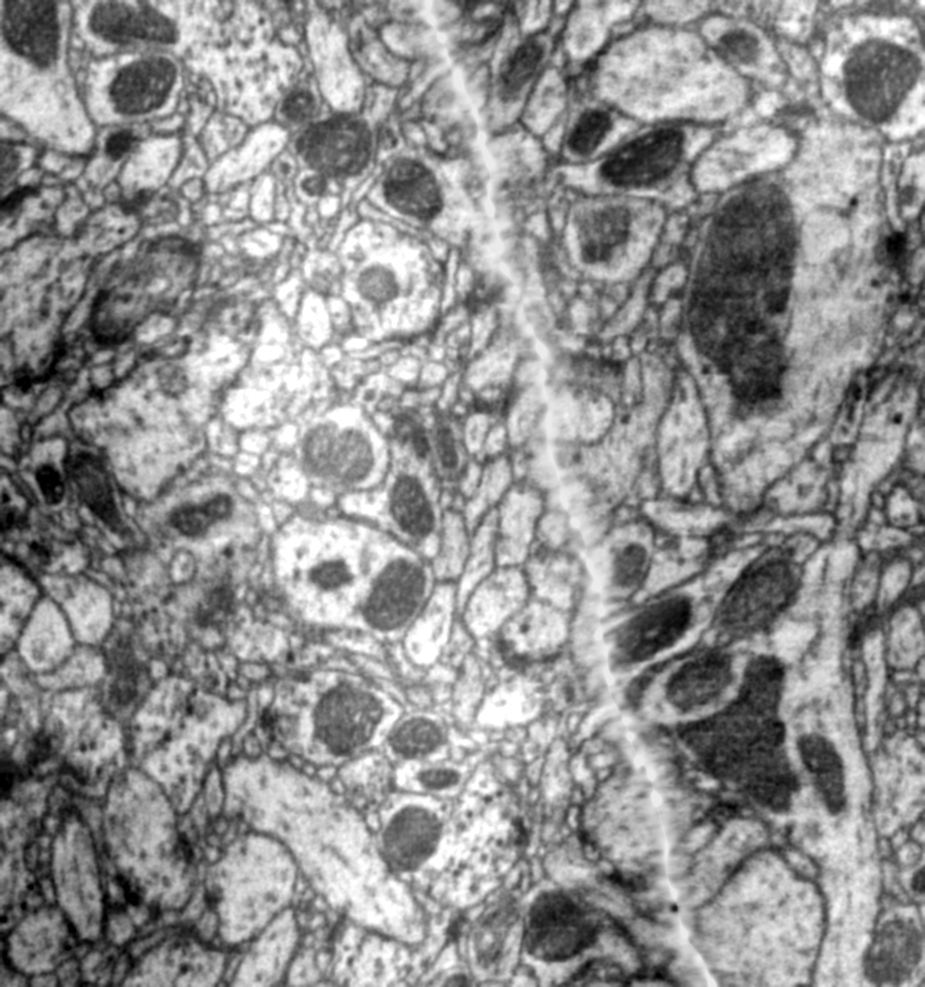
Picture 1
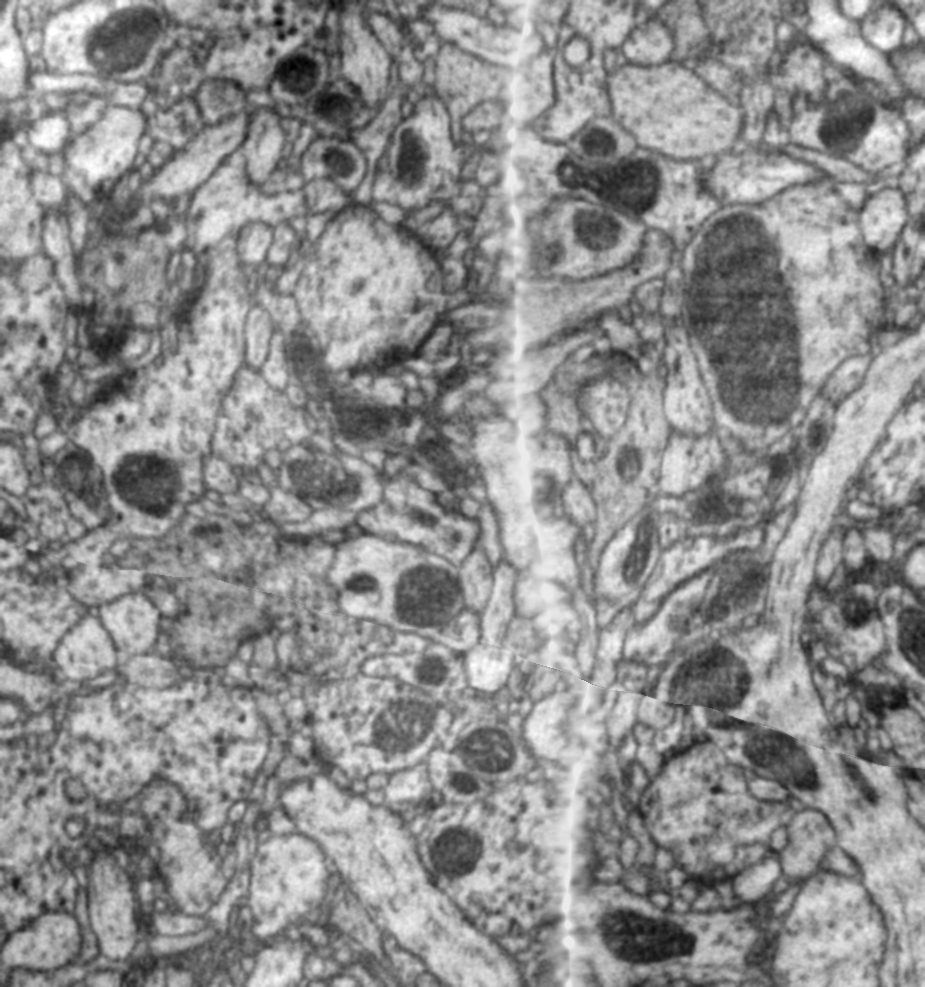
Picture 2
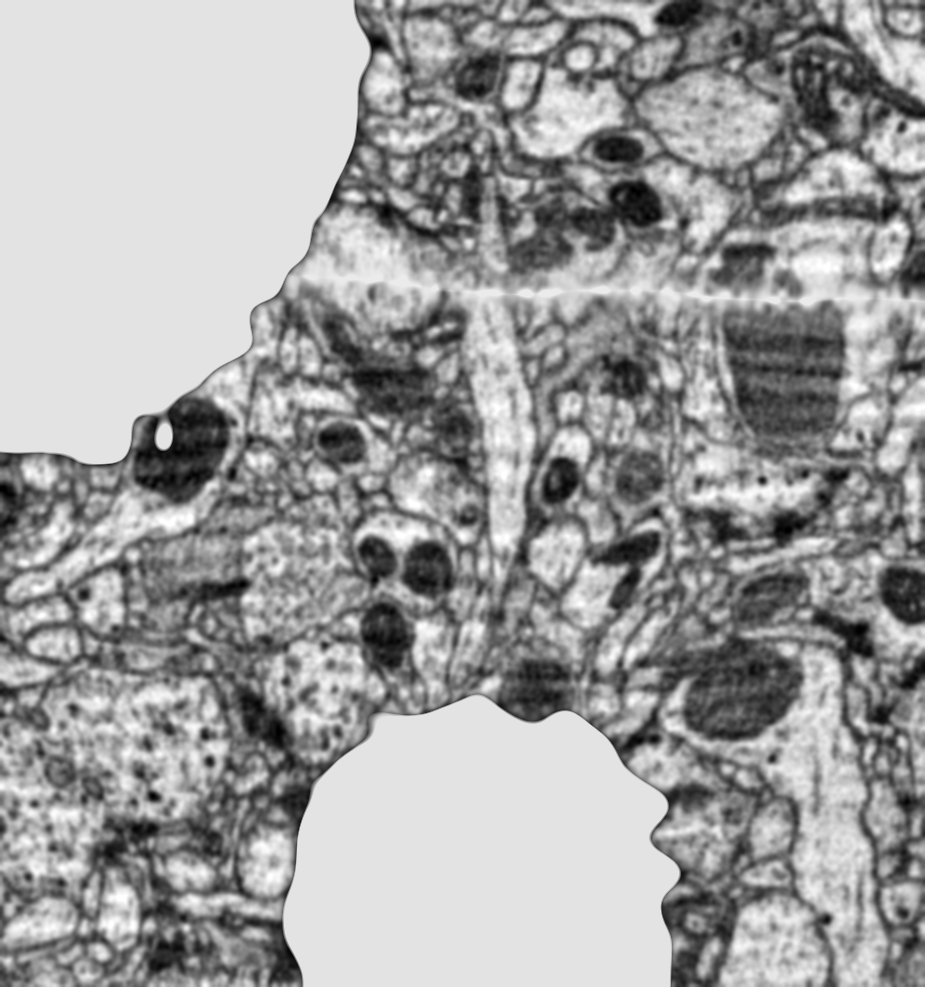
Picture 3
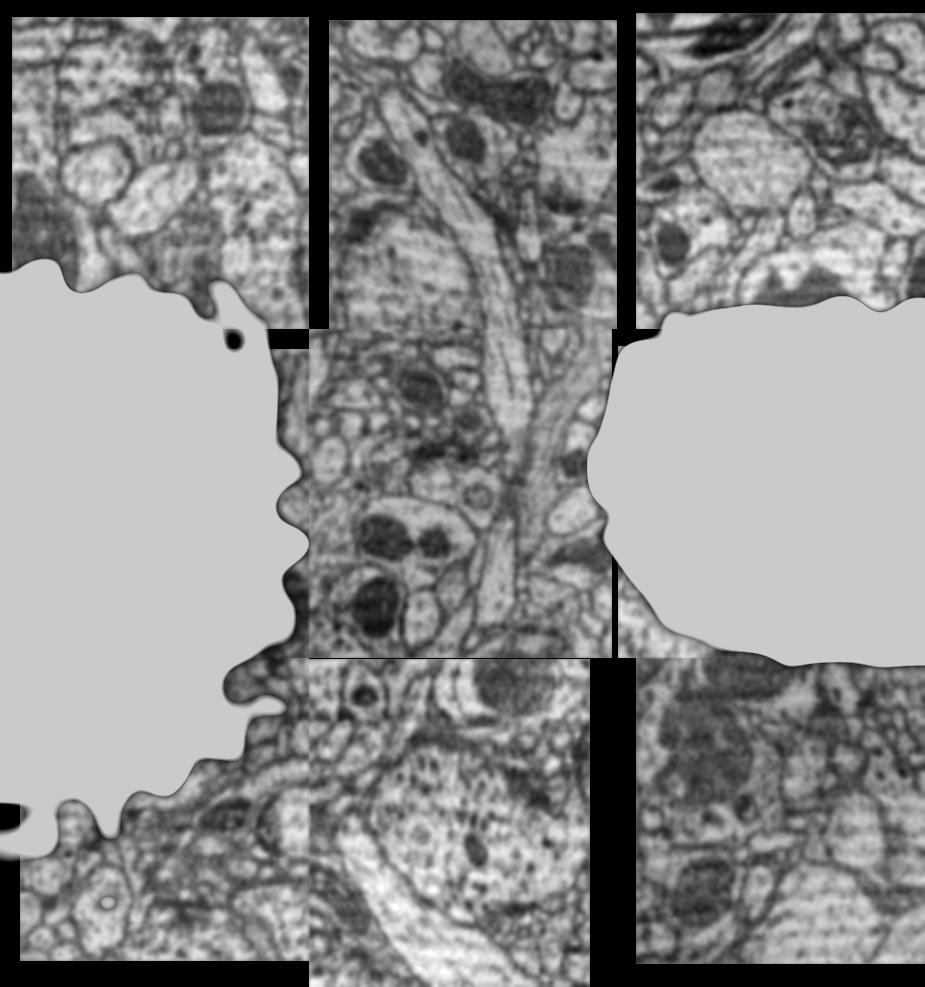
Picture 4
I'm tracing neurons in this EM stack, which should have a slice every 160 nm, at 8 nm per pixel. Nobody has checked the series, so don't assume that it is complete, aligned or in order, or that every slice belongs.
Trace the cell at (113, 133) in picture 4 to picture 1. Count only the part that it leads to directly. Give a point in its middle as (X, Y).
(65, 166)

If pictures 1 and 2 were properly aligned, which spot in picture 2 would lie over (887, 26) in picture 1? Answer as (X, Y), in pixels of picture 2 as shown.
(847, 66)

